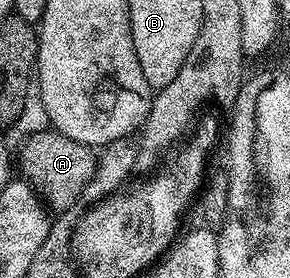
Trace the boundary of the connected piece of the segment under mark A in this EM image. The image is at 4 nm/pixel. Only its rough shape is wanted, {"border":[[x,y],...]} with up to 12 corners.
{"border":[[53,128],[22,146],[25,181],[54,212],[85,195],[96,154]]}

